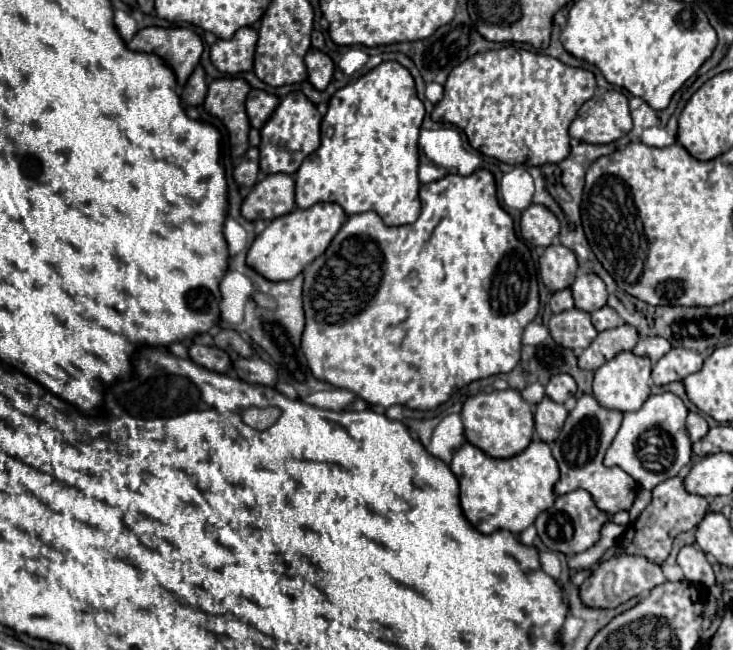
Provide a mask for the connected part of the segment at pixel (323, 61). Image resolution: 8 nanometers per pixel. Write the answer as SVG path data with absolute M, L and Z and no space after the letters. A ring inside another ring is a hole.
M311 48L305 54L305 64L307 64L307 72L309 72L309 82L317 90L325 90L333 78L333 68L335 68L331 58L327 54Z

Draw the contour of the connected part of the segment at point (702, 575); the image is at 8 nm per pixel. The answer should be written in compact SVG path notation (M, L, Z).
M683 546L677 556L677 564L681 566L681 570L685 574L685 580L689 580L691 584L695 584L699 588L711 588L715 584L713 568L711 568L705 552L699 550L697 546Z

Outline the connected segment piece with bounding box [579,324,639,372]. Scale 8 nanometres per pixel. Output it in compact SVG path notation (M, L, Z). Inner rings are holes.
M621 324L613 330L599 332L593 344L579 356L579 368L581 370L597 370L601 364L613 360L617 354L633 350L637 346L639 334L633 326Z

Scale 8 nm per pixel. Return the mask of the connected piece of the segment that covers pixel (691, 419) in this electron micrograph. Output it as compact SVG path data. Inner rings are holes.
M689 412L689 416L687 416L687 432L689 432L691 442L699 442L707 434L707 430L709 428L707 428L707 422L703 420L703 416Z

